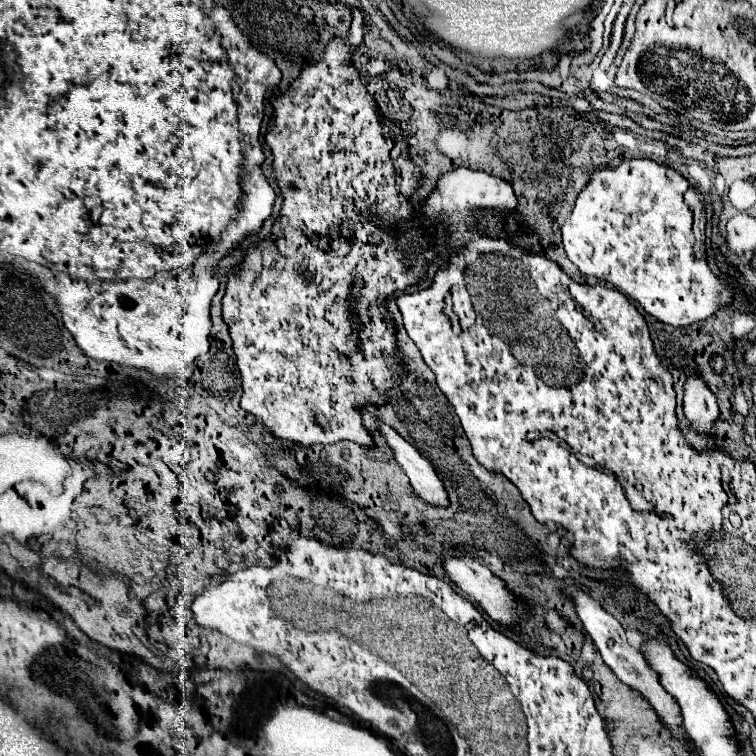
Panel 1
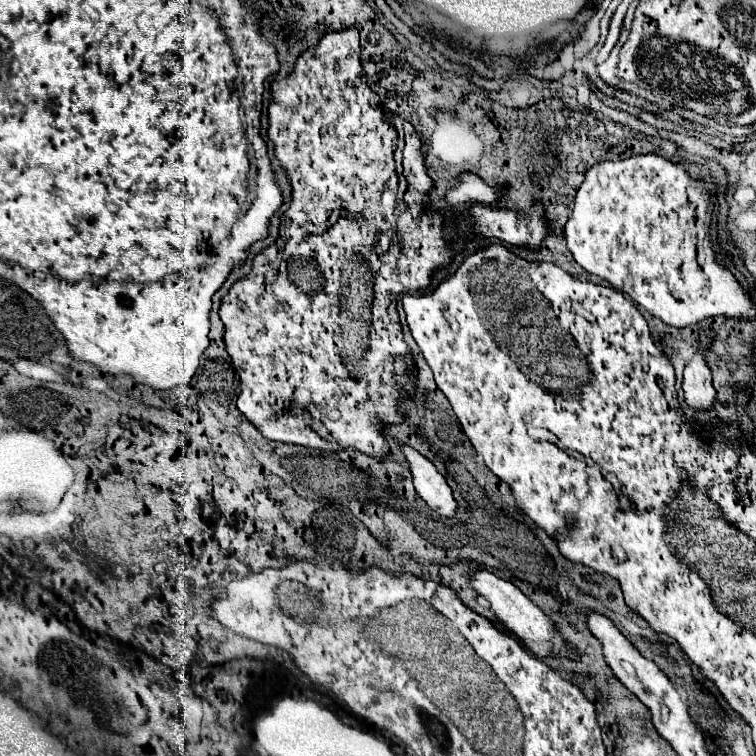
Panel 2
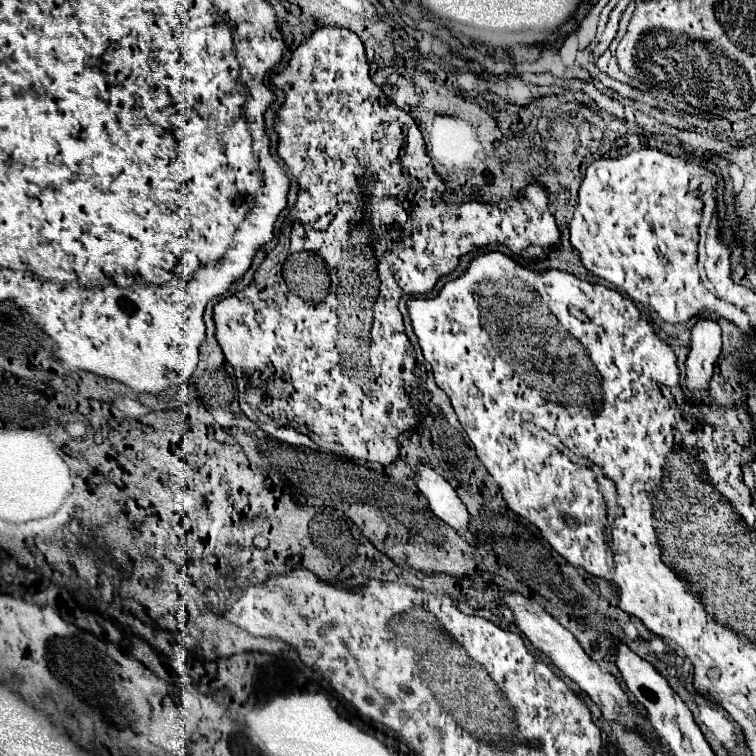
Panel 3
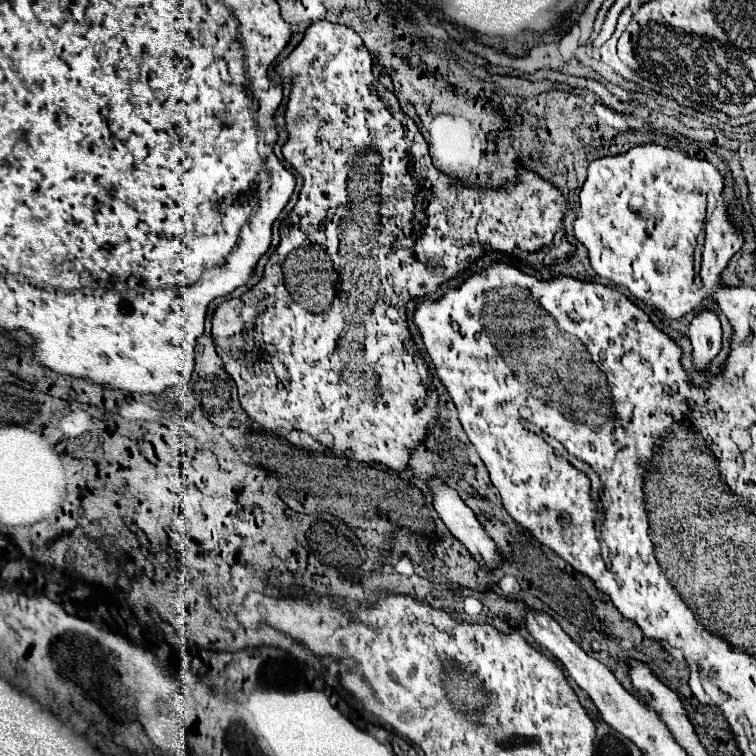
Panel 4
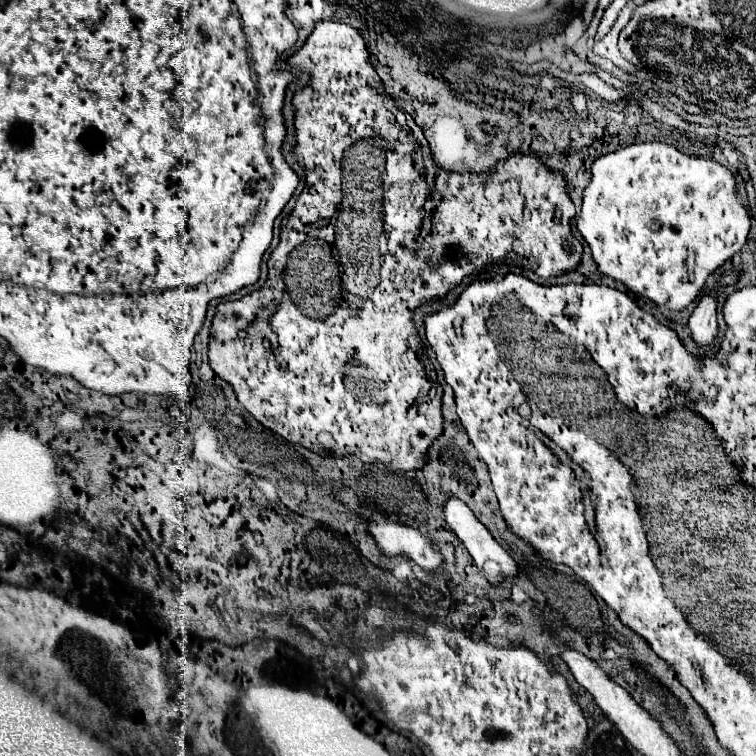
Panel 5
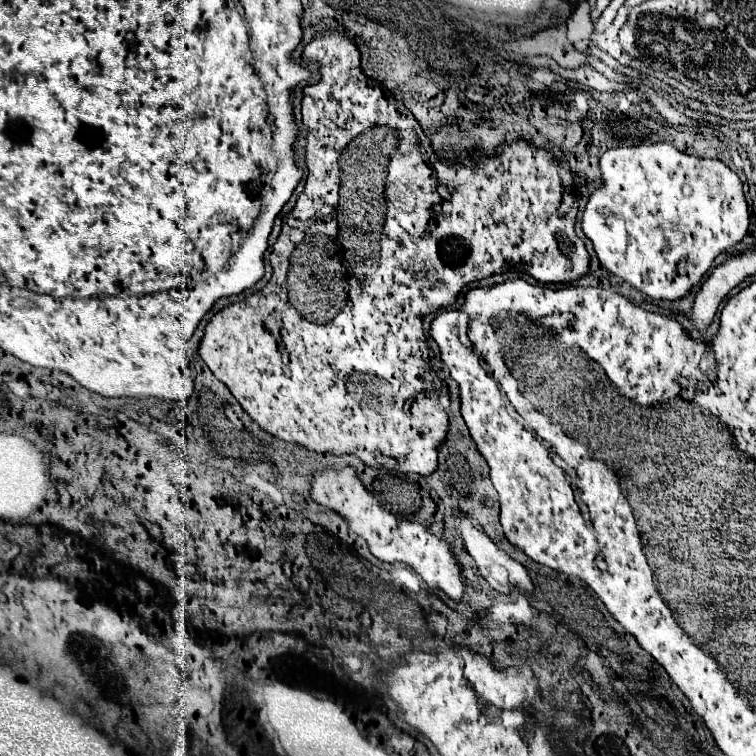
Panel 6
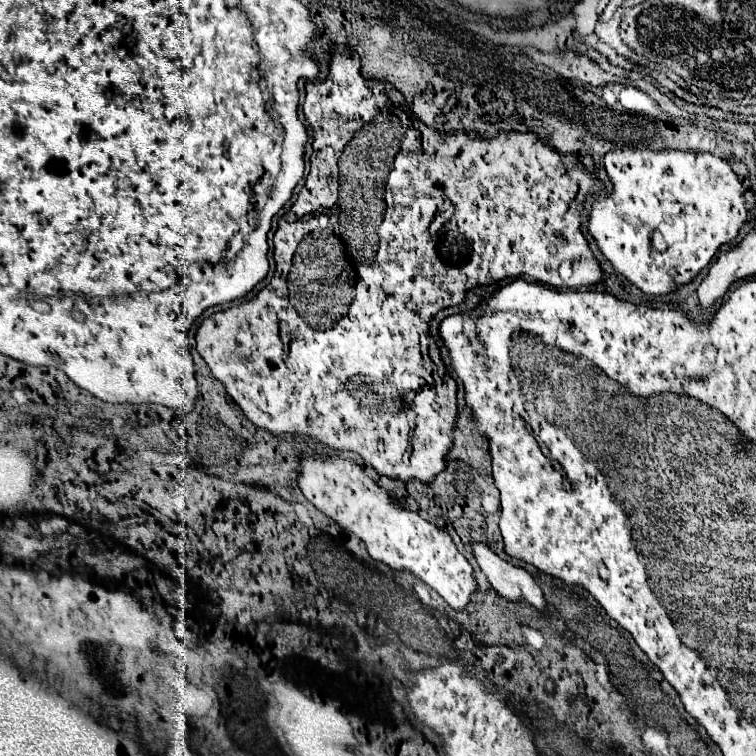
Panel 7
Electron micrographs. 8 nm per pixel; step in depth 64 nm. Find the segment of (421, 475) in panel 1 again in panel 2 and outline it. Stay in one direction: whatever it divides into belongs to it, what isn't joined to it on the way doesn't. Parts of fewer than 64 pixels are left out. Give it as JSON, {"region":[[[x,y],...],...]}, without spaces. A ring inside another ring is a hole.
{"region":[[[404,446],[402,452],[404,452],[410,472],[414,476],[414,488],[416,488],[418,496],[440,516],[454,518],[458,504],[456,504],[452,490],[446,484],[444,476],[434,468],[434,464],[428,458],[424,458],[414,448]]]}

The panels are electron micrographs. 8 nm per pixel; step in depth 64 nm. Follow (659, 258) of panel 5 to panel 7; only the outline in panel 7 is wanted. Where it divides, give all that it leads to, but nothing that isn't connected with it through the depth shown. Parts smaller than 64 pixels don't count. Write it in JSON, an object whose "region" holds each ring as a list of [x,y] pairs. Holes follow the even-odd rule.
{"region":[[[622,150],[608,152],[606,172],[614,184],[610,196],[598,198],[588,230],[596,238],[600,252],[612,262],[614,270],[638,286],[644,294],[668,294],[676,286],[690,282],[720,246],[732,242],[746,222],[742,184],[730,164],[708,152],[680,150]]]}

